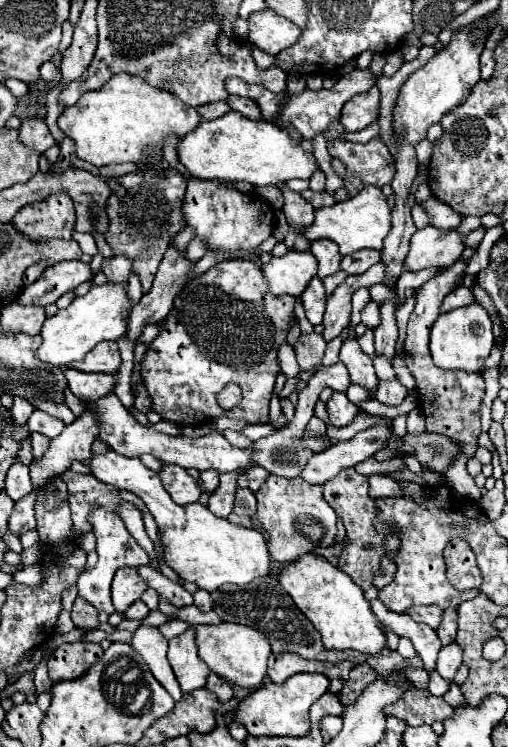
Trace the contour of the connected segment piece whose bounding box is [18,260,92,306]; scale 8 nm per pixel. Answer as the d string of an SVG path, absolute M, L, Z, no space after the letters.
M72 260L72 262L58 262L44 270L44 274L30 286L24 288L18 296L18 304L36 304L36 306L48 306L56 302L64 292L74 290L78 284L92 278L90 266Z

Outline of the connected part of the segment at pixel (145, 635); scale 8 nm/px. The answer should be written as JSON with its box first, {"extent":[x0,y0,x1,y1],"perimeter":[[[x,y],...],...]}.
{"extent":[132,626,182,700],"perimeter":[[[140,626],[134,632],[132,638],[132,648],[136,652],[142,654],[142,658],[146,660],[146,664],[150,666],[154,678],[168,690],[168,694],[174,700],[182,698],[182,690],[178,686],[178,680],[170,668],[170,662],[166,658],[166,650],[168,650],[168,640],[158,632],[158,628],[144,628]]]}

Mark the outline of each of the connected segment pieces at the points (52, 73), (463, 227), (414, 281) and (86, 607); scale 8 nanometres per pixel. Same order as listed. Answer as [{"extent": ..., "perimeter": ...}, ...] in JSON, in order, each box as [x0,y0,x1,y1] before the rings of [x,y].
[{"extent":[40,62,60,82],"perimeter":[[[46,62],[42,68],[40,68],[40,74],[44,80],[48,82],[56,82],[60,78],[60,68],[56,68],[54,62]]]},{"extent":[456,216,481,235],"perimeter":[[[468,216],[463,218],[461,224],[456,228],[456,230],[461,234],[467,235],[480,227],[480,225],[481,218],[475,216]]]},{"extent":[396,268,438,302],"perimeter":[[[429,268],[418,272],[404,271],[398,279],[396,286],[396,293],[399,296],[400,301],[405,302],[406,300],[403,299],[406,288],[412,287],[413,289],[418,289],[430,278],[435,276],[438,273],[438,270],[438,268]]]},{"extent":[72,596,98,628],"perimeter":[[[78,596],[74,600],[74,608],[72,608],[72,622],[78,626],[78,628],[94,628],[98,624],[98,618],[96,618],[96,610],[86,602],[82,600],[82,596]]]}]

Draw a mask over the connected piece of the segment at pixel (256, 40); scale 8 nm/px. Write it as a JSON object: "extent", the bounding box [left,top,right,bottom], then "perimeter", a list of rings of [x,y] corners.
{"extent":[248,10,300,54],"perimeter":[[[272,10],[250,14],[248,28],[248,40],[268,54],[278,54],[280,50],[292,46],[300,36],[300,28],[294,22],[278,16]]]}

